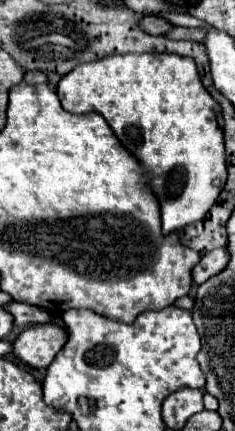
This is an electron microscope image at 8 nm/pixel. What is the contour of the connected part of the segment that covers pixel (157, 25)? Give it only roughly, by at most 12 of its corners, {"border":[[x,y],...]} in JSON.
{"border":[[142,16],[140,30],[166,34],[174,28],[162,16]]}

